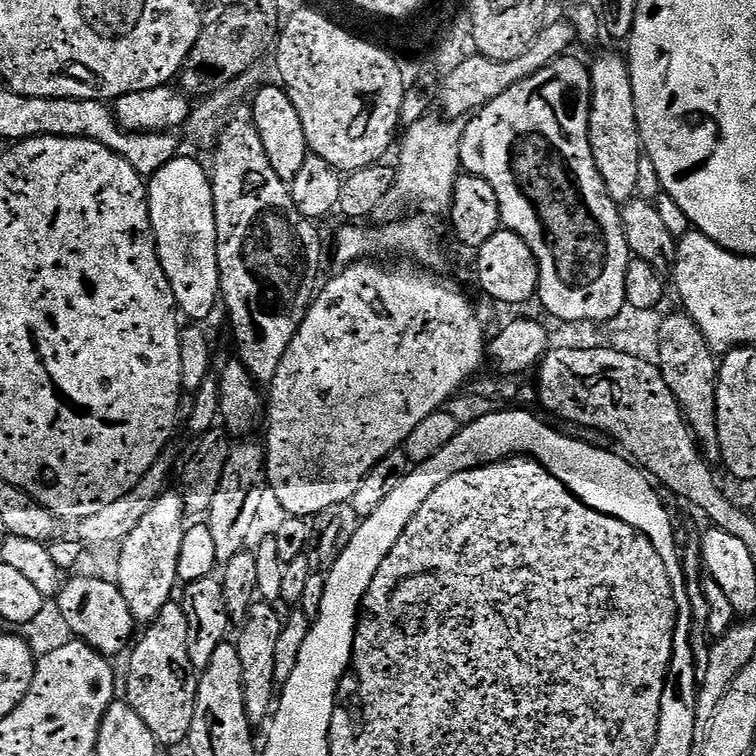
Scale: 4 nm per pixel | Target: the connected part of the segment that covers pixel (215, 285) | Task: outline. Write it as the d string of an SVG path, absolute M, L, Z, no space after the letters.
M173 162L147 181L148 213L160 254L160 265L172 287L177 309L192 322L204 319L221 303L216 249L216 199L207 167Z

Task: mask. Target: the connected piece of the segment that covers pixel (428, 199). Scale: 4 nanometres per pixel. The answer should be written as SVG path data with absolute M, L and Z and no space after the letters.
M427 114L414 125L408 126L403 133L398 146L400 165L396 164L394 168L395 187L392 187L382 202L379 202L374 215L377 221L387 222L399 217L405 211L403 200L408 204L414 203L415 200L425 200L426 203L444 211L451 205L456 180L462 174L460 147L464 137L465 121L460 118L437 116Z

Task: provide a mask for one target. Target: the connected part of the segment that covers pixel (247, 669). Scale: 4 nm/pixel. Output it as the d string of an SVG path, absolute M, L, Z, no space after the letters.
M256 602L248 611L248 618L242 625L240 637L234 640L238 658L242 658L242 684L248 722L253 726L263 725L273 715L274 701L278 696L275 682L274 661L277 655L278 638L282 635L285 621L275 612L271 603Z

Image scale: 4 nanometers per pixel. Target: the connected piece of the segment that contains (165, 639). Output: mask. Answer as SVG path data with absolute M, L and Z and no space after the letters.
M168 601L158 617L147 625L142 640L135 643L128 664L124 698L161 746L184 744L193 726L199 675L189 656L189 618L183 605Z

